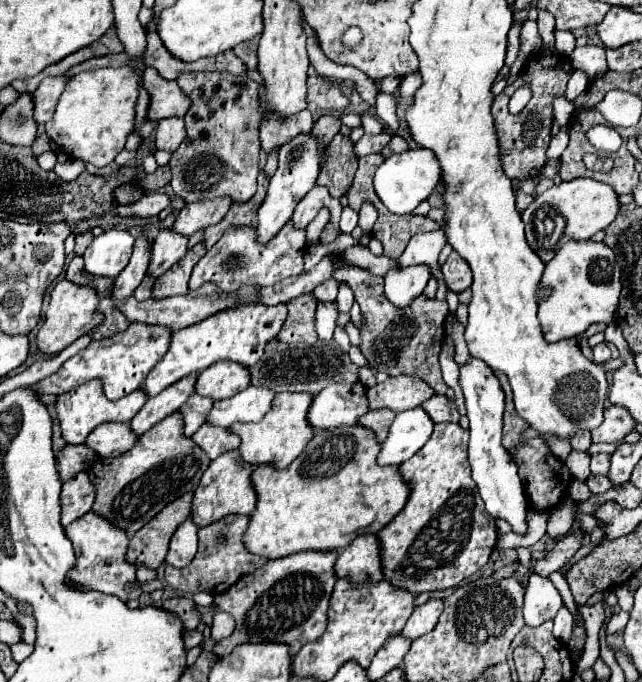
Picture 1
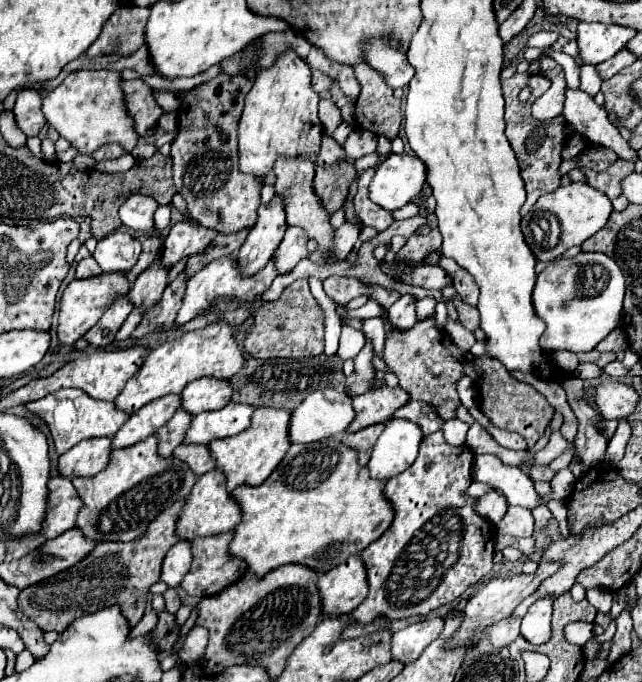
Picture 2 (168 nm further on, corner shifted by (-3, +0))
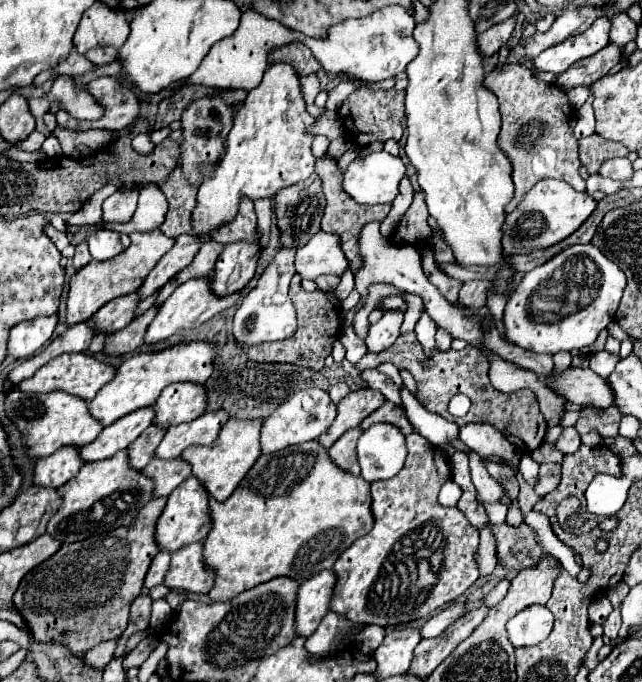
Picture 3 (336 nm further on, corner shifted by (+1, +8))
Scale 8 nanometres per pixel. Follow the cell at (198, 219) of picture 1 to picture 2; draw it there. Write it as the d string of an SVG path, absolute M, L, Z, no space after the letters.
M189 221L173 225L163 245L161 265L165 269L171 269L175 267L177 261L189 259L191 255L199 255L215 237L217 237L215 231L209 231L205 227L193 227Z

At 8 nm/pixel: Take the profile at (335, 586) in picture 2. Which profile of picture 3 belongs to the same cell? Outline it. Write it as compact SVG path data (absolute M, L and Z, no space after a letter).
M333 569L321 571L321 575L313 575L307 579L297 593L297 635L309 637L321 623L321 619L329 613L329 603L333 597L333 587L337 583L337 575Z

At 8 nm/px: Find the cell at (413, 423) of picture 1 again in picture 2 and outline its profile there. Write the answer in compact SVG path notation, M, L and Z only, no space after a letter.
M391 419L371 449L367 463L373 479L389 481L411 467L423 435L407 419Z

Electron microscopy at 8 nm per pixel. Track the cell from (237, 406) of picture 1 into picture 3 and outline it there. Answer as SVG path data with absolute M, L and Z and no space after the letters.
M217 409L213 413L203 413L195 421L169 427L155 455L161 459L171 459L171 457L179 457L181 451L187 449L189 445L195 445L195 443L211 445L227 421L229 421L229 413L225 409Z

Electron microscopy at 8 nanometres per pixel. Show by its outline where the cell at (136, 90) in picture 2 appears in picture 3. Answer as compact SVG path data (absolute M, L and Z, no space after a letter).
M99 77L91 81L87 89L105 107L105 115L99 121L91 123L91 121L77 121L69 117L67 113L57 111L59 127L63 129L67 127L73 131L87 131L87 129L97 129L97 127L109 129L109 131L123 131L139 117L139 109L141 109L139 99L135 97L131 89L117 83L117 77Z

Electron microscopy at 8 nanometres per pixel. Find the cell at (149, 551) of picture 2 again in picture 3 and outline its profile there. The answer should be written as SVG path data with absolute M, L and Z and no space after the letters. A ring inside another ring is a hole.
M153 499L135 517L135 525L63 545L51 559L29 571L13 595L13 605L39 641L59 641L81 655L105 639L119 637L129 623L129 607L143 589L145 575L159 551L155 527L167 499ZM67 631L67 637L61 635Z

